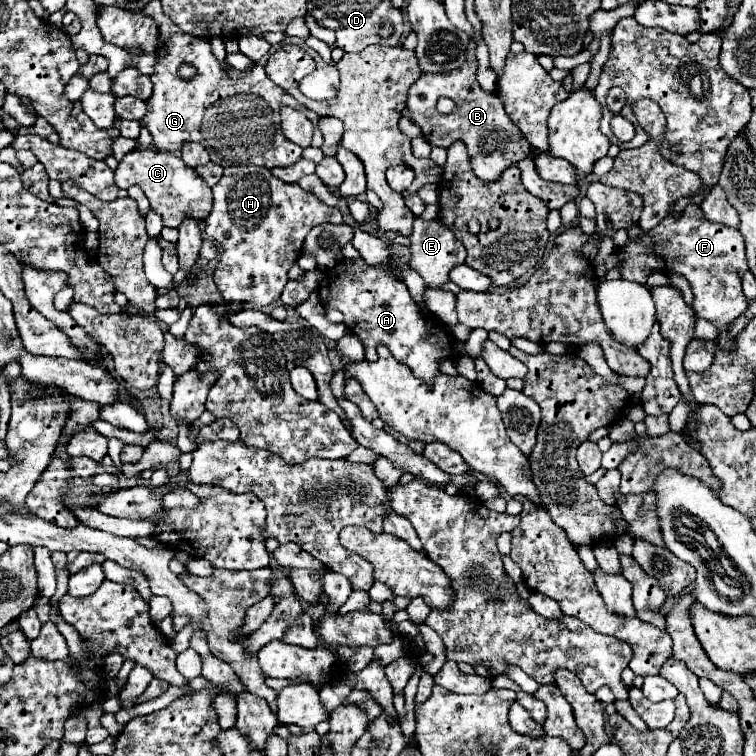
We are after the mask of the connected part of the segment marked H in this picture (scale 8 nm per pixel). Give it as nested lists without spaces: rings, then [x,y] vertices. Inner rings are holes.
[[[262,166],[226,168],[212,192],[214,206],[204,220],[204,232],[222,250],[214,280],[228,302],[228,312],[240,310],[240,302],[252,302],[256,306],[276,302],[288,282],[290,266],[300,256],[306,234],[324,222],[344,222],[338,208],[326,206],[298,184],[282,182]]]

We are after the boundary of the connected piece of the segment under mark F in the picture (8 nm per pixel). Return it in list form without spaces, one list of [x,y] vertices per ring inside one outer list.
[[[688,206],[682,218],[674,218],[670,212],[654,230],[644,232],[636,242],[626,242],[622,250],[616,250],[606,266],[612,268],[622,260],[622,278],[634,282],[646,282],[650,270],[670,270],[682,274],[694,290],[694,312],[696,316],[712,322],[720,332],[746,312],[748,300],[742,292],[742,276],[748,270],[744,256],[744,240],[738,230],[706,222],[700,206]]]

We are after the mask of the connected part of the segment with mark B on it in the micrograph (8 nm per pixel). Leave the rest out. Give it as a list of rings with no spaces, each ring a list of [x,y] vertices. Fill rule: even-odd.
[[[470,42],[468,58],[464,62],[462,70],[454,70],[450,74],[422,74],[410,86],[406,108],[408,108],[412,122],[420,126],[420,130],[430,146],[448,148],[454,140],[466,142],[468,154],[470,154],[470,166],[472,166],[474,174],[480,180],[490,182],[494,178],[500,178],[504,168],[512,166],[516,162],[516,158],[534,156],[534,154],[532,154],[532,146],[526,142],[526,138],[522,138],[522,132],[518,130],[518,126],[514,126],[514,122],[504,112],[500,98],[496,94],[484,92],[480,88],[480,84],[476,80],[474,50],[476,50],[476,42]],[[440,96],[448,96],[456,102],[456,108],[452,114],[440,114],[436,110],[436,100]],[[486,144],[490,148],[488,152],[484,150]]]

